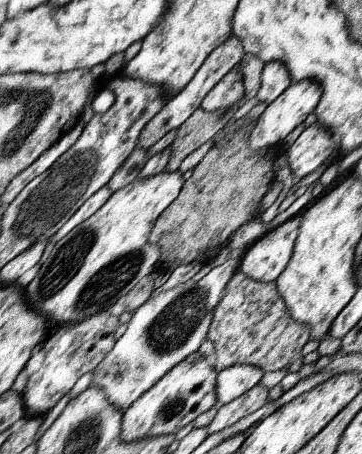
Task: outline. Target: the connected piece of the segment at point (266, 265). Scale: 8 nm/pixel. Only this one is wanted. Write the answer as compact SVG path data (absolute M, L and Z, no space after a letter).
M295 214L251 243L238 269L255 281L275 282L291 259L302 216Z

